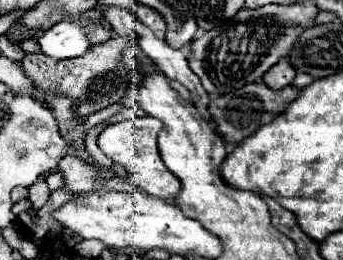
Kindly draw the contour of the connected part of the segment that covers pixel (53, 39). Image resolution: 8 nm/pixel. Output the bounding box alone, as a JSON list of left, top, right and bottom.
[39,21,91,61]

